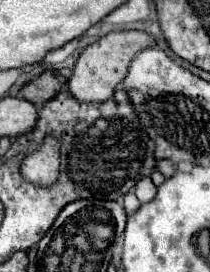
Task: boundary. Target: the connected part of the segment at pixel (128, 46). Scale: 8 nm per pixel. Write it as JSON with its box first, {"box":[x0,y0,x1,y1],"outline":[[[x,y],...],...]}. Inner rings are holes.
{"box":[69,31,157,101],"outline":[[[117,31],[117,33],[107,33],[101,37],[97,43],[89,45],[77,59],[73,75],[69,79],[69,91],[77,101],[107,101],[113,97],[115,89],[125,81],[125,71],[129,71],[129,65],[133,57],[141,49],[157,47],[155,37],[151,37],[145,31]]]}

